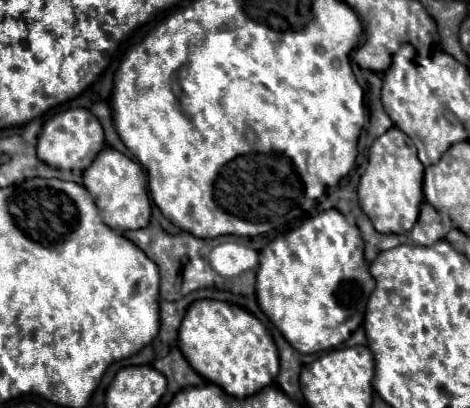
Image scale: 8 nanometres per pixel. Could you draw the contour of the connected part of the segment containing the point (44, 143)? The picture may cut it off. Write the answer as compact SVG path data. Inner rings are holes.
M68 109L64 113L56 113L44 123L44 129L38 137L38 157L50 167L58 169L86 169L96 159L96 155L104 149L104 129L100 121L88 109Z

